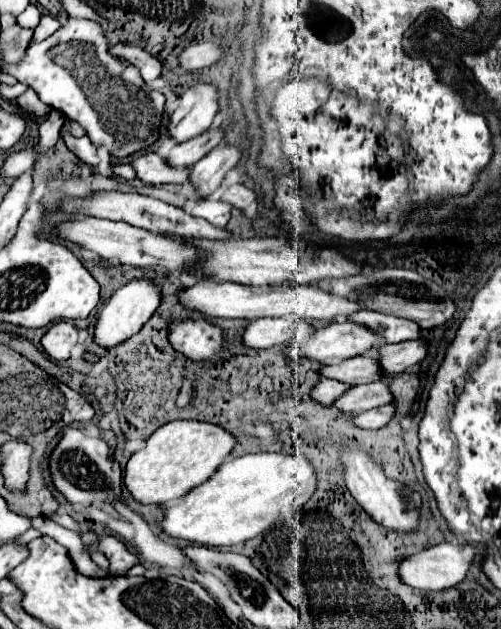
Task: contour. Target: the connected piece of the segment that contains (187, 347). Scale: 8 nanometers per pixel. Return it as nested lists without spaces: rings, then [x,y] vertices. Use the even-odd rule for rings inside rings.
[[[205,317],[175,319],[169,325],[169,343],[193,361],[211,361],[225,345],[225,331]]]

